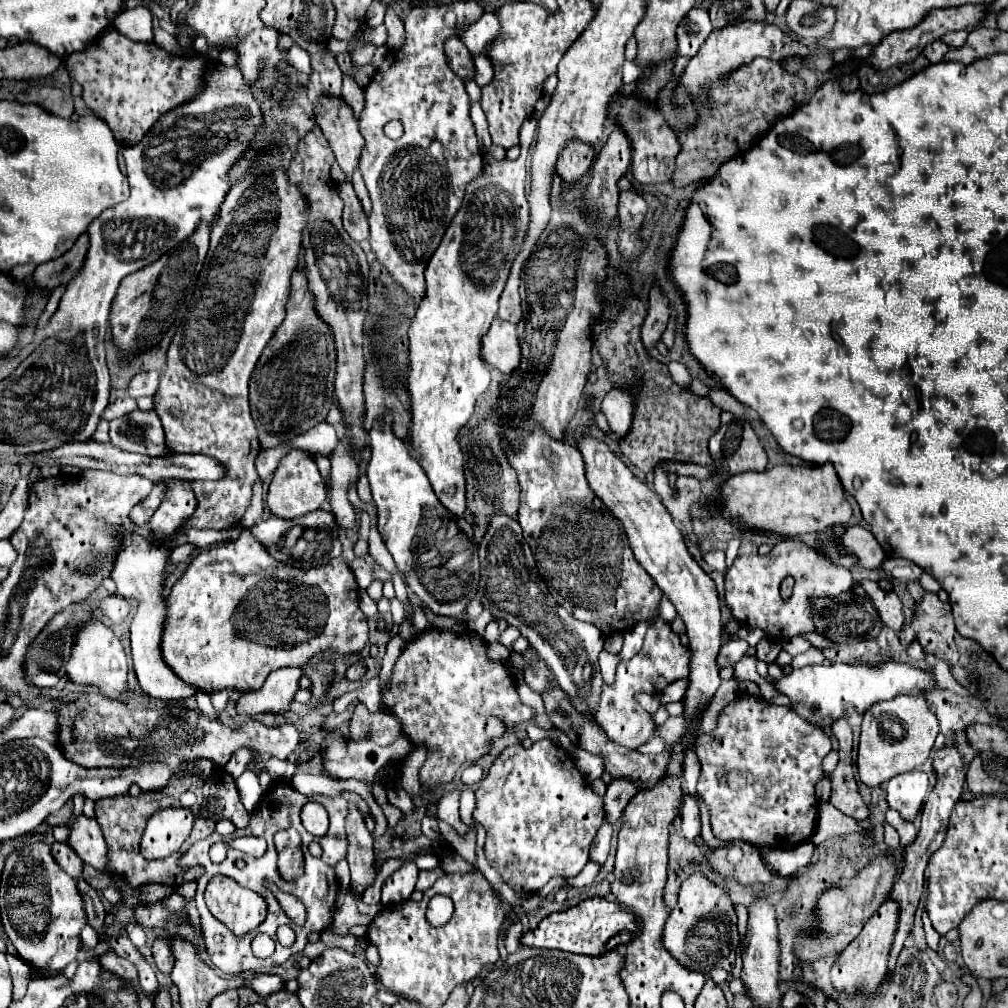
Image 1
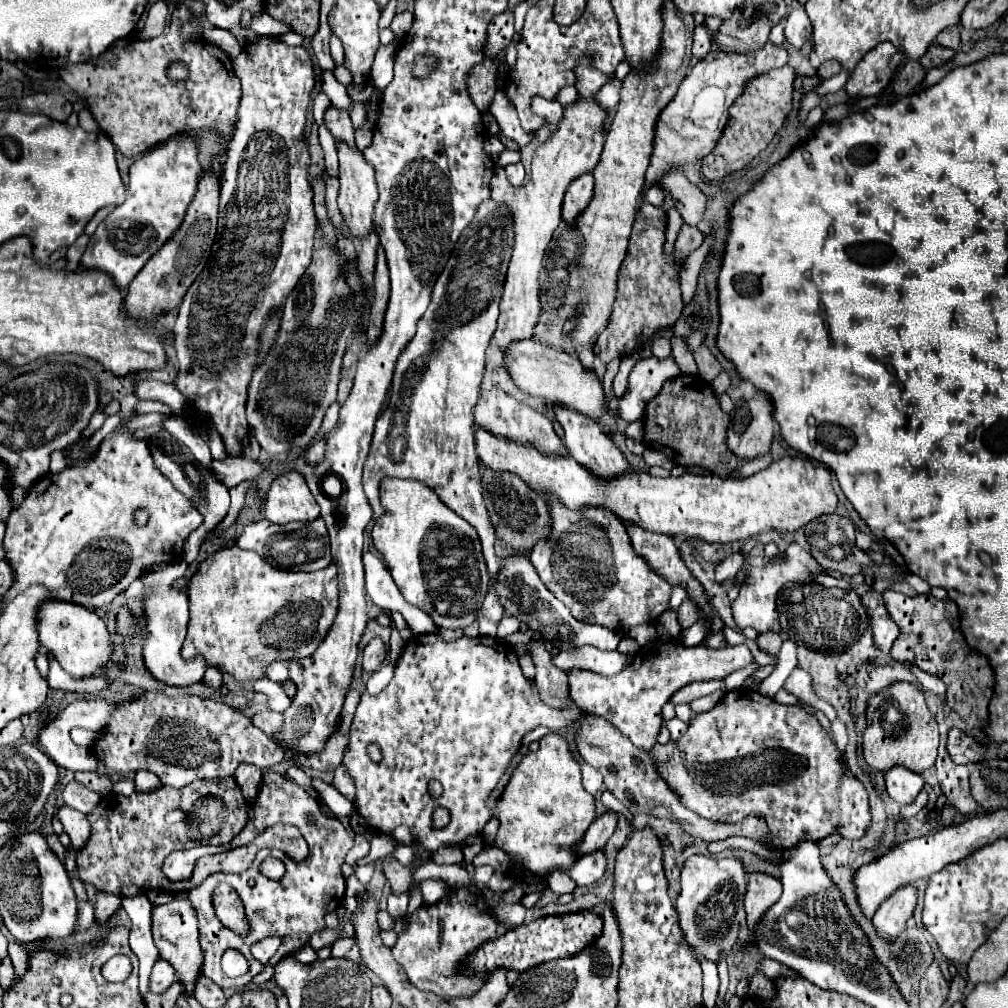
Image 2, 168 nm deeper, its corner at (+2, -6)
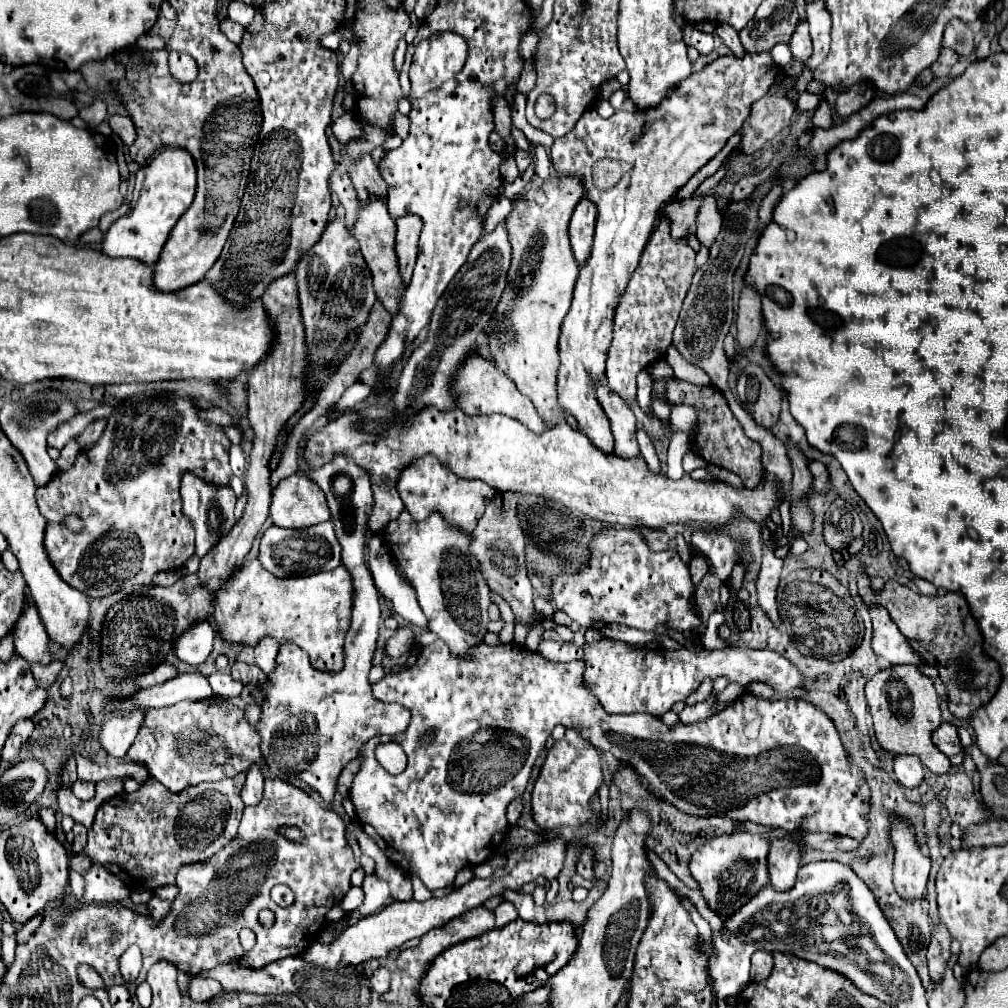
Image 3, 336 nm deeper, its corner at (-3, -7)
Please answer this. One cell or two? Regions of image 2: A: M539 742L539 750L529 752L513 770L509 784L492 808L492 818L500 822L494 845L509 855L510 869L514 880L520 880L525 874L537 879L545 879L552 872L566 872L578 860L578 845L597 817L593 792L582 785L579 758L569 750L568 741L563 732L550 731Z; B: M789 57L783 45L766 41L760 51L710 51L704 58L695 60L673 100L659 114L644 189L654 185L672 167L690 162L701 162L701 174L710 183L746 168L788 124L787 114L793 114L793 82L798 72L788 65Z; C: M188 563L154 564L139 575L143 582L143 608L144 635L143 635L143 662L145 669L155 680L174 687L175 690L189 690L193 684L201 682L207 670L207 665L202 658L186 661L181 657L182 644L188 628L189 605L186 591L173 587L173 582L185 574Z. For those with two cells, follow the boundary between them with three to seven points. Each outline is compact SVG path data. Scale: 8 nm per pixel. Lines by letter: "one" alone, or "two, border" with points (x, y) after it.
A: one
B: two, border (787, 65), (755, 75), (744, 84), (743, 91), (727, 111), (723, 131), (702, 161)
C: one

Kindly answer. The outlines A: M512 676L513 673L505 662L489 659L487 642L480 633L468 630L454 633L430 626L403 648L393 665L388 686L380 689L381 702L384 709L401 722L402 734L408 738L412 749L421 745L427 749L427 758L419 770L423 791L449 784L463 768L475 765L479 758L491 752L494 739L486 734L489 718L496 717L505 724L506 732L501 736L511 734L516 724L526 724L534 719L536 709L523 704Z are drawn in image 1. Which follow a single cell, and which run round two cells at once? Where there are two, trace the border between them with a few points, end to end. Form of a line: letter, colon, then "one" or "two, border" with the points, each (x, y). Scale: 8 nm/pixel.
A: one

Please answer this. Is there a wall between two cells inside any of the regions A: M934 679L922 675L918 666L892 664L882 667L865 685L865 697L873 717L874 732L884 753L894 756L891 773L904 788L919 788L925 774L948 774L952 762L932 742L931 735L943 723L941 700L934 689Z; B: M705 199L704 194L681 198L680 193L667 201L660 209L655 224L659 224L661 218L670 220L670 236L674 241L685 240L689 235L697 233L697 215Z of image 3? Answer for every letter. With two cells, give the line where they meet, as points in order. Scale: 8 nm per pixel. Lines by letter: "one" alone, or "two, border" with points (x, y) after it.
A: two, border (894, 756), (897, 754), (914, 754), (926, 771)
B: one

